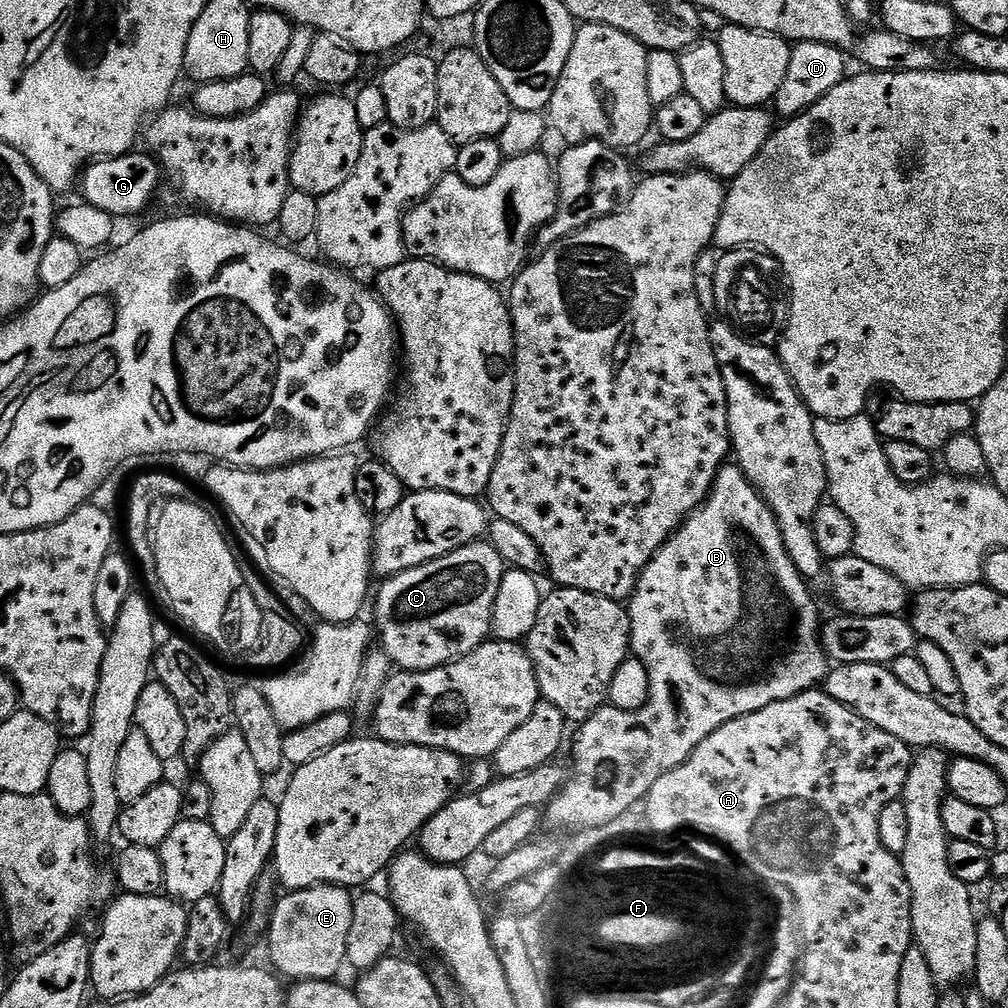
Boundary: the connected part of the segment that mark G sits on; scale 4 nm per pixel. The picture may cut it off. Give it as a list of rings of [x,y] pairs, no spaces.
[[[133,150],[126,156],[105,158],[87,165],[78,181],[78,192],[84,195],[81,196],[83,203],[98,206],[98,210],[106,210],[113,218],[138,215],[162,188],[159,163],[151,155],[141,152]]]

